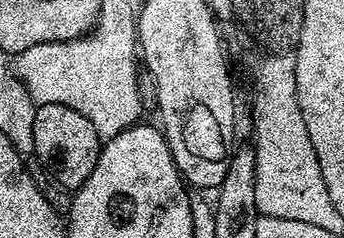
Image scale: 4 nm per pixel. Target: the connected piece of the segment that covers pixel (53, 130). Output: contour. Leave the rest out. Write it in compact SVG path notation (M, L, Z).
M45 103L36 108L33 115L33 147L34 154L41 163L61 183L74 191L79 189L89 175L93 175L93 167L97 167L101 138L99 132L81 115L81 111L73 111L73 107L65 107L65 103Z

